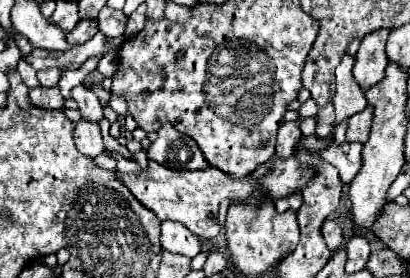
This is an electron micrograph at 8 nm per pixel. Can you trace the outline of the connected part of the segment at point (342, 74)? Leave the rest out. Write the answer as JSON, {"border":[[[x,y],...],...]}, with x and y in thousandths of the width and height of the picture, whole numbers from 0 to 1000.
{"border":[[[844,194],[820,245],[820,338],[815,338],[815,388],[820,388],[820,432],[834,439],[854,424],[859,410],[873,410],[893,388],[893,353],[883,317],[859,273],[859,209]]]}

